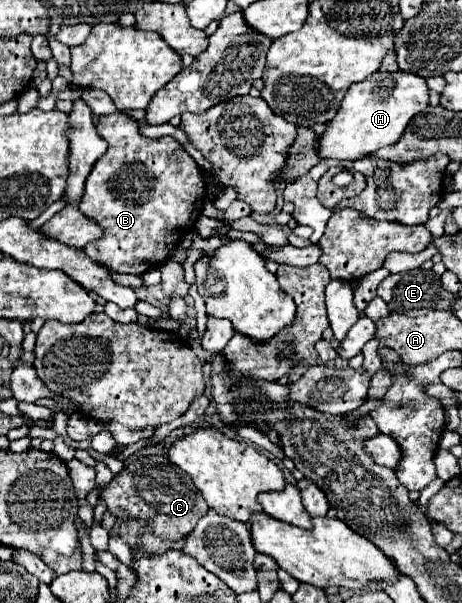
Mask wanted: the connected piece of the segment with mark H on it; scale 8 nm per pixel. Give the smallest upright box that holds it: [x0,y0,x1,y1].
[316,71,428,159]

